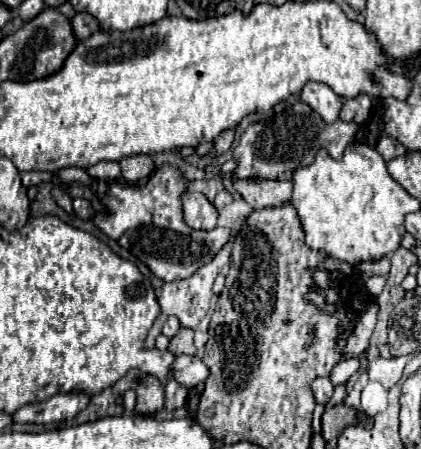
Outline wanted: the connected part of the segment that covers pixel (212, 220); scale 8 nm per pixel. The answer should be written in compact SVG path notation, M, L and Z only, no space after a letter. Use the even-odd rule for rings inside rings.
M184 191L180 199L182 199L184 213L186 213L186 223L192 229L214 229L216 227L218 209L202 193Z

